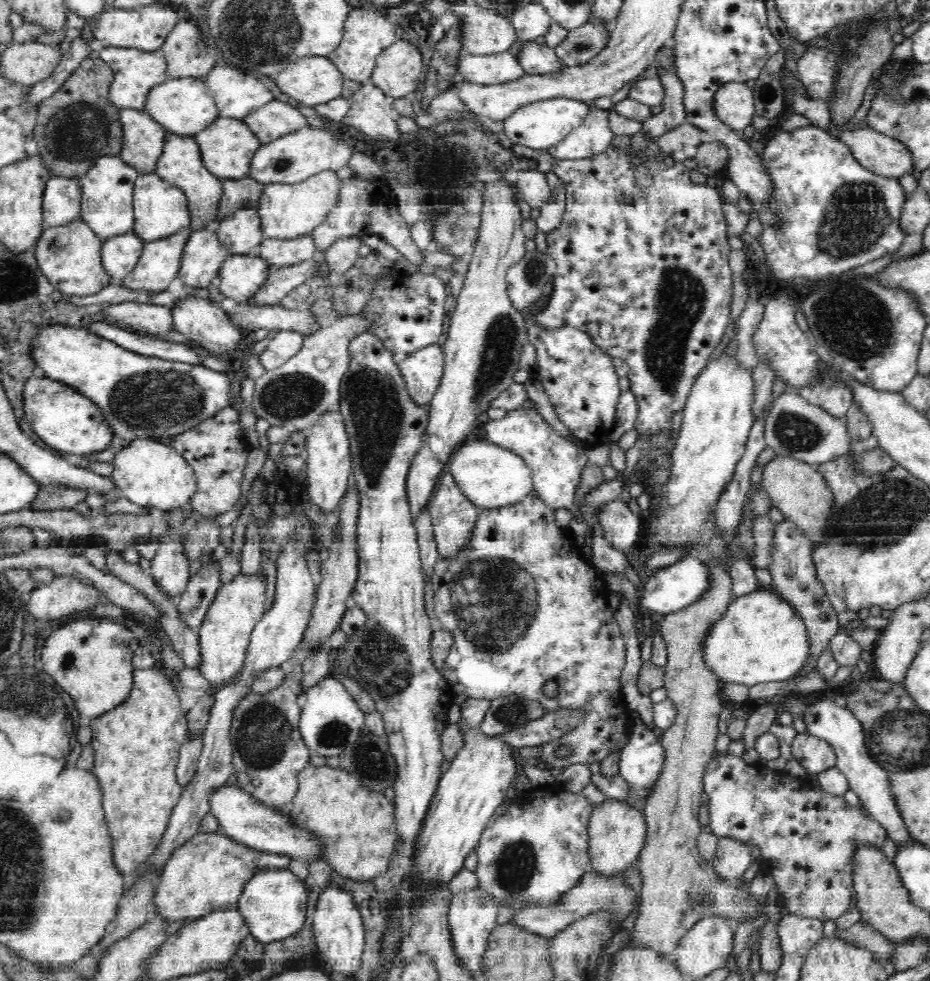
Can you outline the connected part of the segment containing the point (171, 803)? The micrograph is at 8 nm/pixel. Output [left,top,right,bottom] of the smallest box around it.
[89,667,188,876]

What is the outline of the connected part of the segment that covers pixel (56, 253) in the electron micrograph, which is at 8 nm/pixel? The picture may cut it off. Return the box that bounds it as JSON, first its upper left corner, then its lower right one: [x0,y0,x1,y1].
[34,218,111,296]

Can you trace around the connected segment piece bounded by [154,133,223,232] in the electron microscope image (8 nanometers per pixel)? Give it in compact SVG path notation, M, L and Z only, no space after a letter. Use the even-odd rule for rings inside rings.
M167 133L164 136L164 146L156 170L154 172L166 179L172 186L181 188L189 203L192 222L189 229L196 232L206 229L210 222L216 220L218 208L220 208L220 196L222 196L222 179L208 171L202 163L202 154L194 137Z

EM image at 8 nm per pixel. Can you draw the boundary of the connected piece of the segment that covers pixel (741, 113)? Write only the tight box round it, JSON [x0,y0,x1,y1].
[714,82,755,131]

